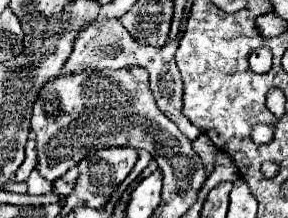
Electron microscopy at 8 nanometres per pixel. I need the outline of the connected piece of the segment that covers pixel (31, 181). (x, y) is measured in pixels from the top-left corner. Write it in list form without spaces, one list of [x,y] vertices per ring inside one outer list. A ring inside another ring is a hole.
[[[33,171],[33,173],[29,175],[27,185],[29,185],[29,189],[27,189],[27,193],[29,193],[29,195],[47,195],[47,193],[51,193],[51,191],[53,191],[51,181],[43,179],[43,177],[39,175],[39,171]]]

